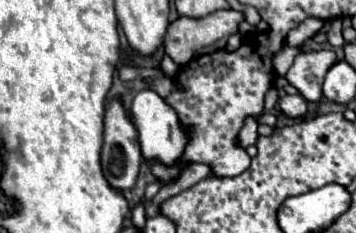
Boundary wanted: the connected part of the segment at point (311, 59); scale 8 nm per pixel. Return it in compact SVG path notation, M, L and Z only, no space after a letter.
M332 49L320 51L300 51L294 57L292 67L284 75L286 81L298 89L298 93L310 101L318 103L322 99L322 83L332 65L336 65L338 55Z

